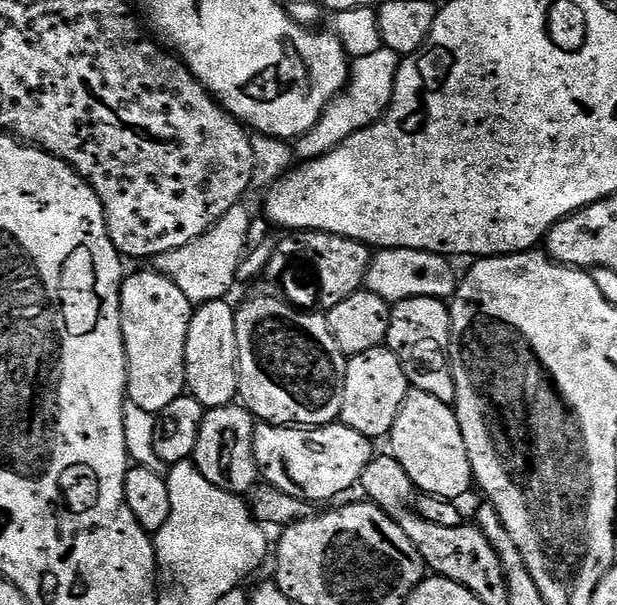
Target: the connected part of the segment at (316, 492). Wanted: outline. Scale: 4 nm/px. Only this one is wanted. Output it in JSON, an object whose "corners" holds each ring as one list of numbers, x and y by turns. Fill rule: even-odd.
{"corners":[[333,422,319,426,281,426,257,423,254,430,254,456,265,485,290,494,295,500,332,500,355,489,362,470,372,461,374,449,369,437]]}

